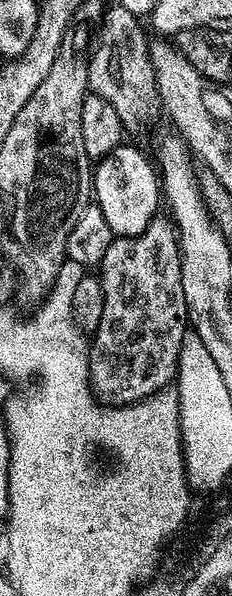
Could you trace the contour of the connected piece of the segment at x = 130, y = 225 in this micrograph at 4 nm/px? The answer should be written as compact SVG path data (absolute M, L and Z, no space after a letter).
M123 145L97 160L92 171L92 195L116 237L139 235L159 214L160 175L155 164L146 160L144 152Z

